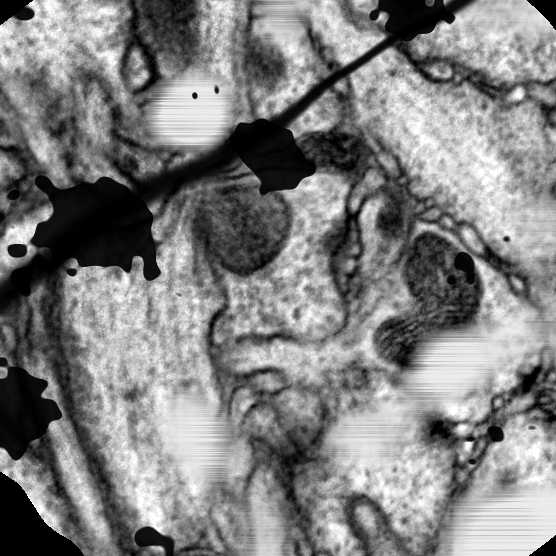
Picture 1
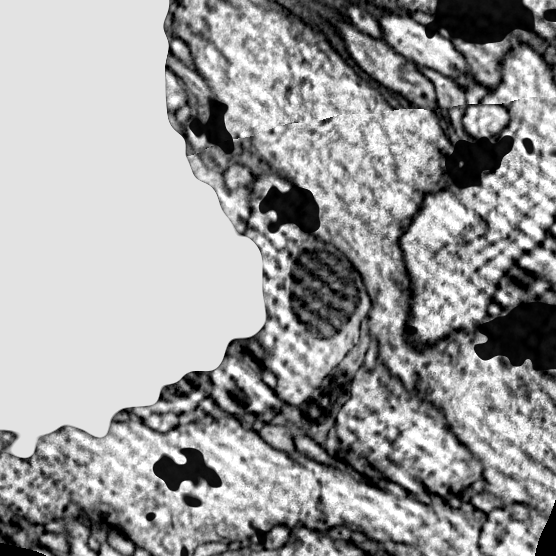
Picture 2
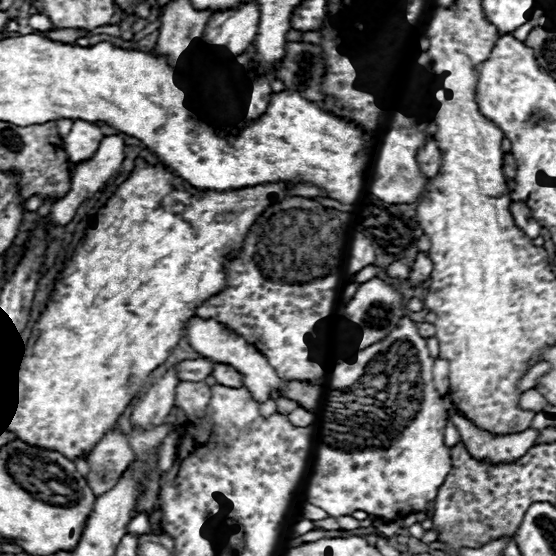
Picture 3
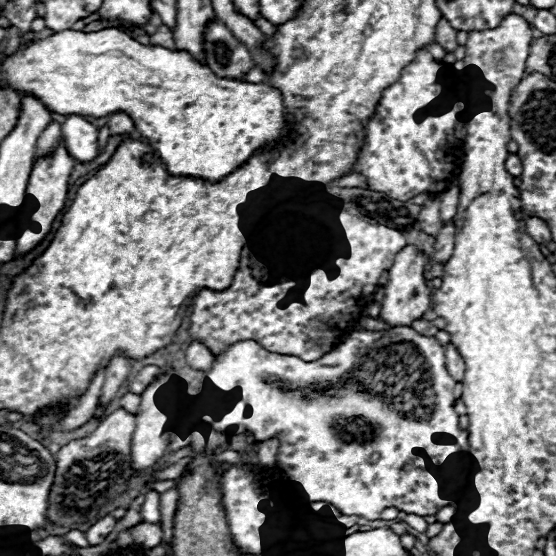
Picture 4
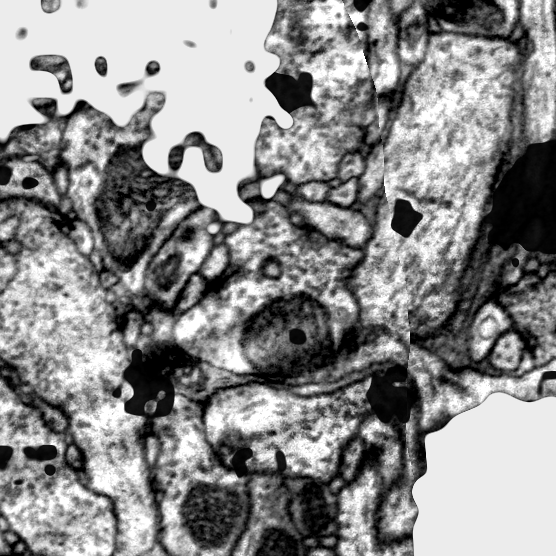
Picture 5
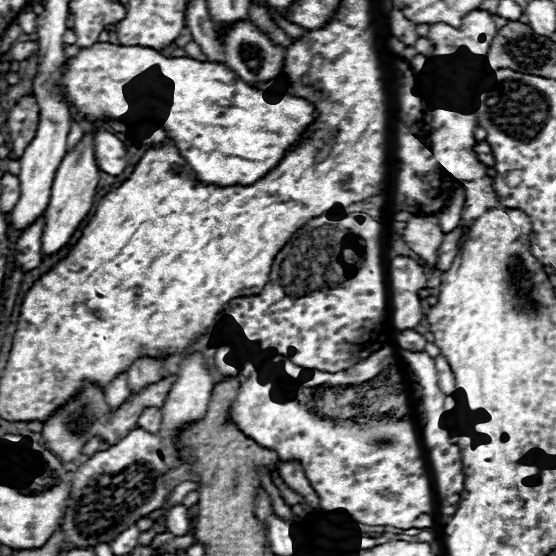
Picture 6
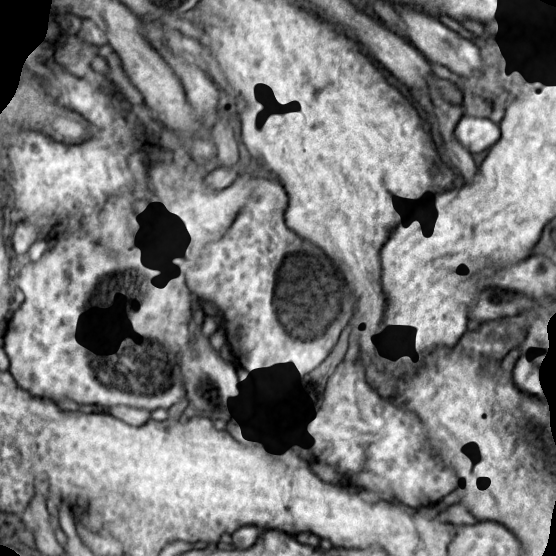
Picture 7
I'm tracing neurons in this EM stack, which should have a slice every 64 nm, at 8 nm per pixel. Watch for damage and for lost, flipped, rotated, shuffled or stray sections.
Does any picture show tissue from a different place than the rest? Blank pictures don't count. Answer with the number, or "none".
none

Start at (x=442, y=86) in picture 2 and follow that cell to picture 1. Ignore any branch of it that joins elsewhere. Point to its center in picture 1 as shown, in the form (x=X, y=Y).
(x=10, y=337)

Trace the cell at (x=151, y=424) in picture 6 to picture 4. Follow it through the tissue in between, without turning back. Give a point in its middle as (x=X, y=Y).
(x=130, y=402)

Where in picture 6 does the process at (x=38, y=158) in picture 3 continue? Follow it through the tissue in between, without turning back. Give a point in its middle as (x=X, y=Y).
(x=22, y=121)

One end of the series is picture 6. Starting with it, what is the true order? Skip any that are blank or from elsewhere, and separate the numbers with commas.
6, 4, 2, 7, 1, 3, 5

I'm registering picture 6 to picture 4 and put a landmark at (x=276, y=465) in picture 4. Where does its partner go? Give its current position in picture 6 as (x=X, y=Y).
(x=302, y=477)

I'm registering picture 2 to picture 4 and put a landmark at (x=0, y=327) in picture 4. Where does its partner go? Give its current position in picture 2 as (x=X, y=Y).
(x=288, y=0)

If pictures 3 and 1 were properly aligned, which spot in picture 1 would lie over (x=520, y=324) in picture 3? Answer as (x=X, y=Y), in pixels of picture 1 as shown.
(x=501, y=154)

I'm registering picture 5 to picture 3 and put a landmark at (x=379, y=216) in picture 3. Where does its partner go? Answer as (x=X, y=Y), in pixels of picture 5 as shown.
(x=178, y=378)

